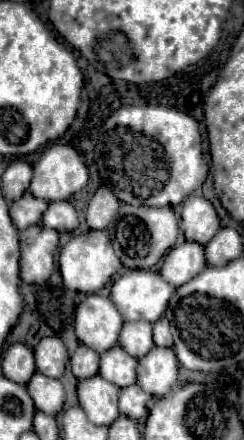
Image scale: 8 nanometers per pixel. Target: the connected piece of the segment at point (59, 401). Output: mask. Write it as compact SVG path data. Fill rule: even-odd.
M35 372L33 378L29 380L27 388L29 388L29 394L33 396L37 410L55 416L63 408L65 390L63 390L63 384L59 380L49 378L41 372Z

